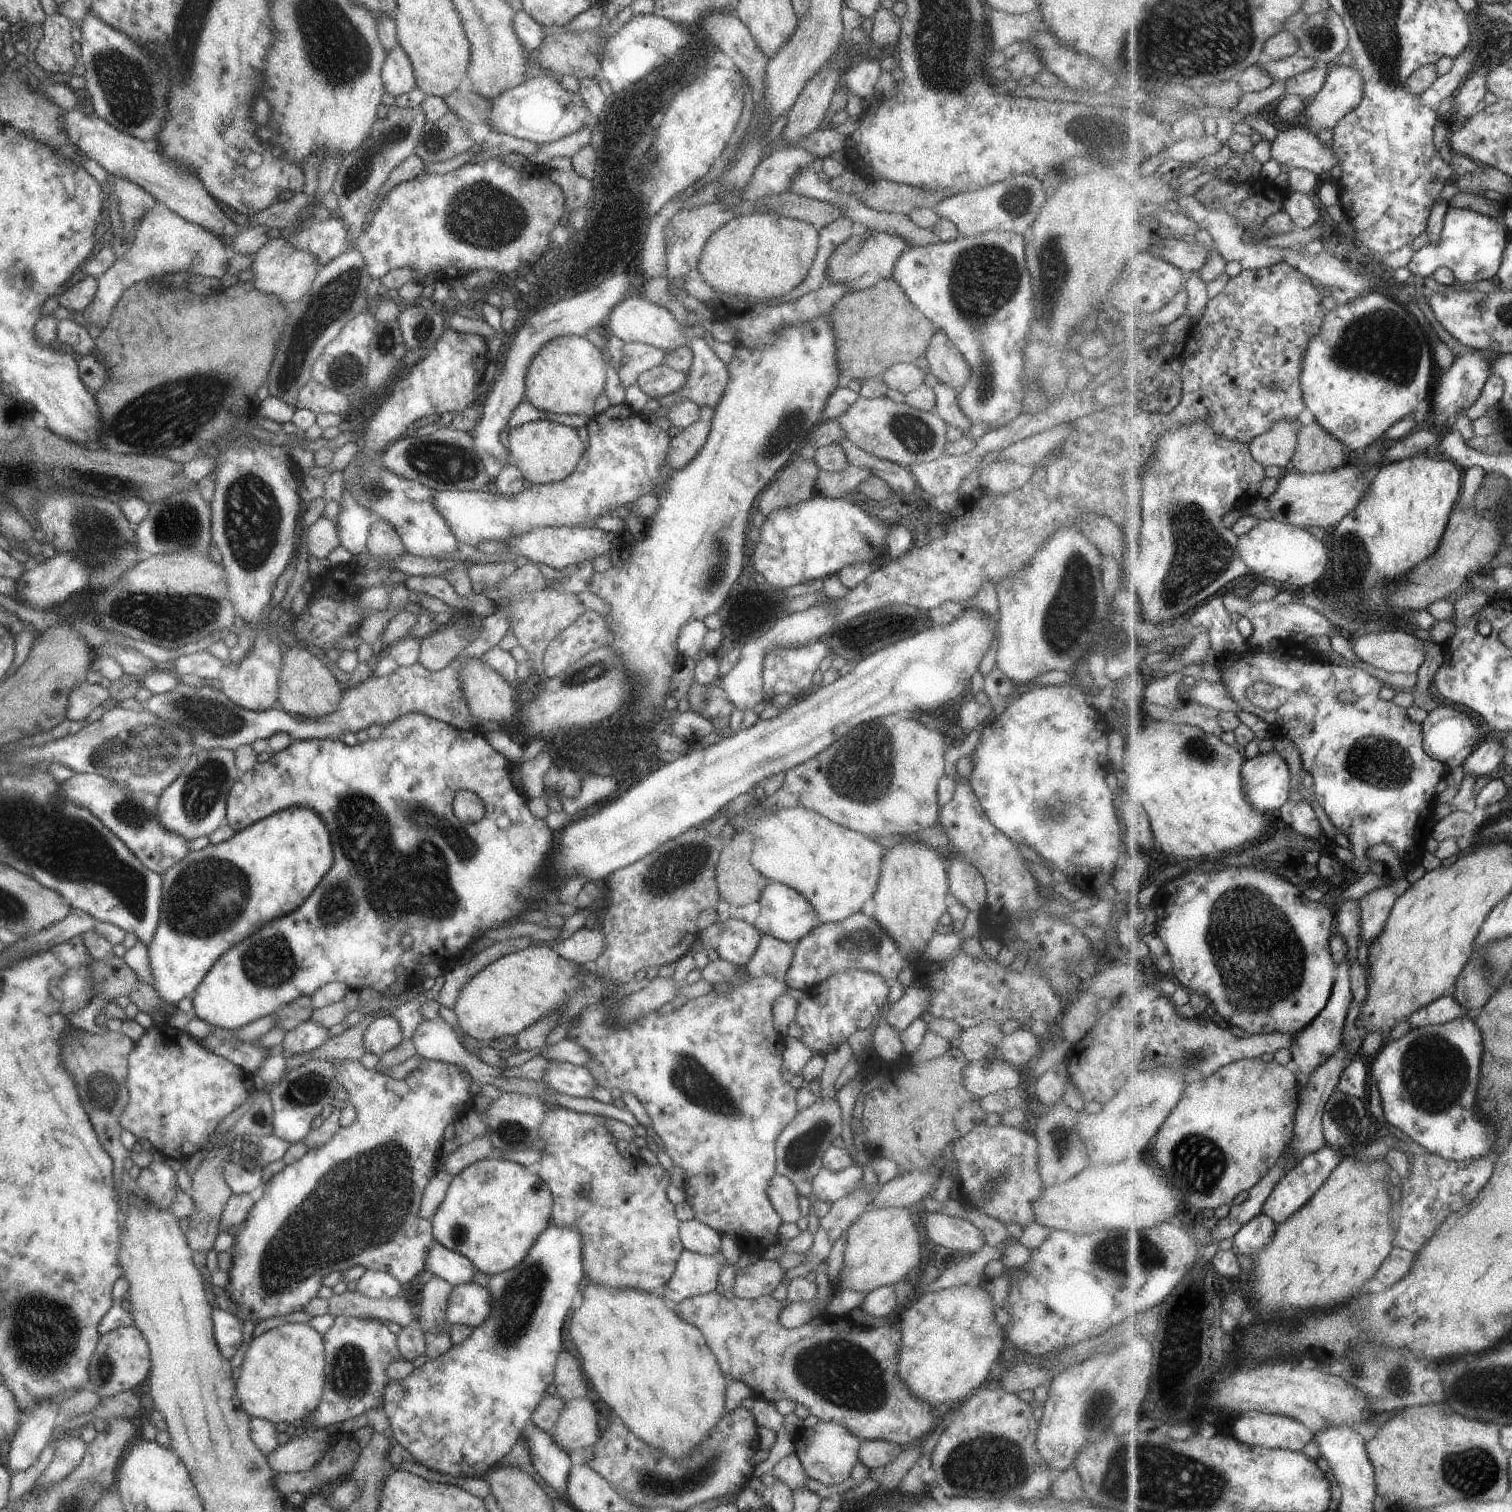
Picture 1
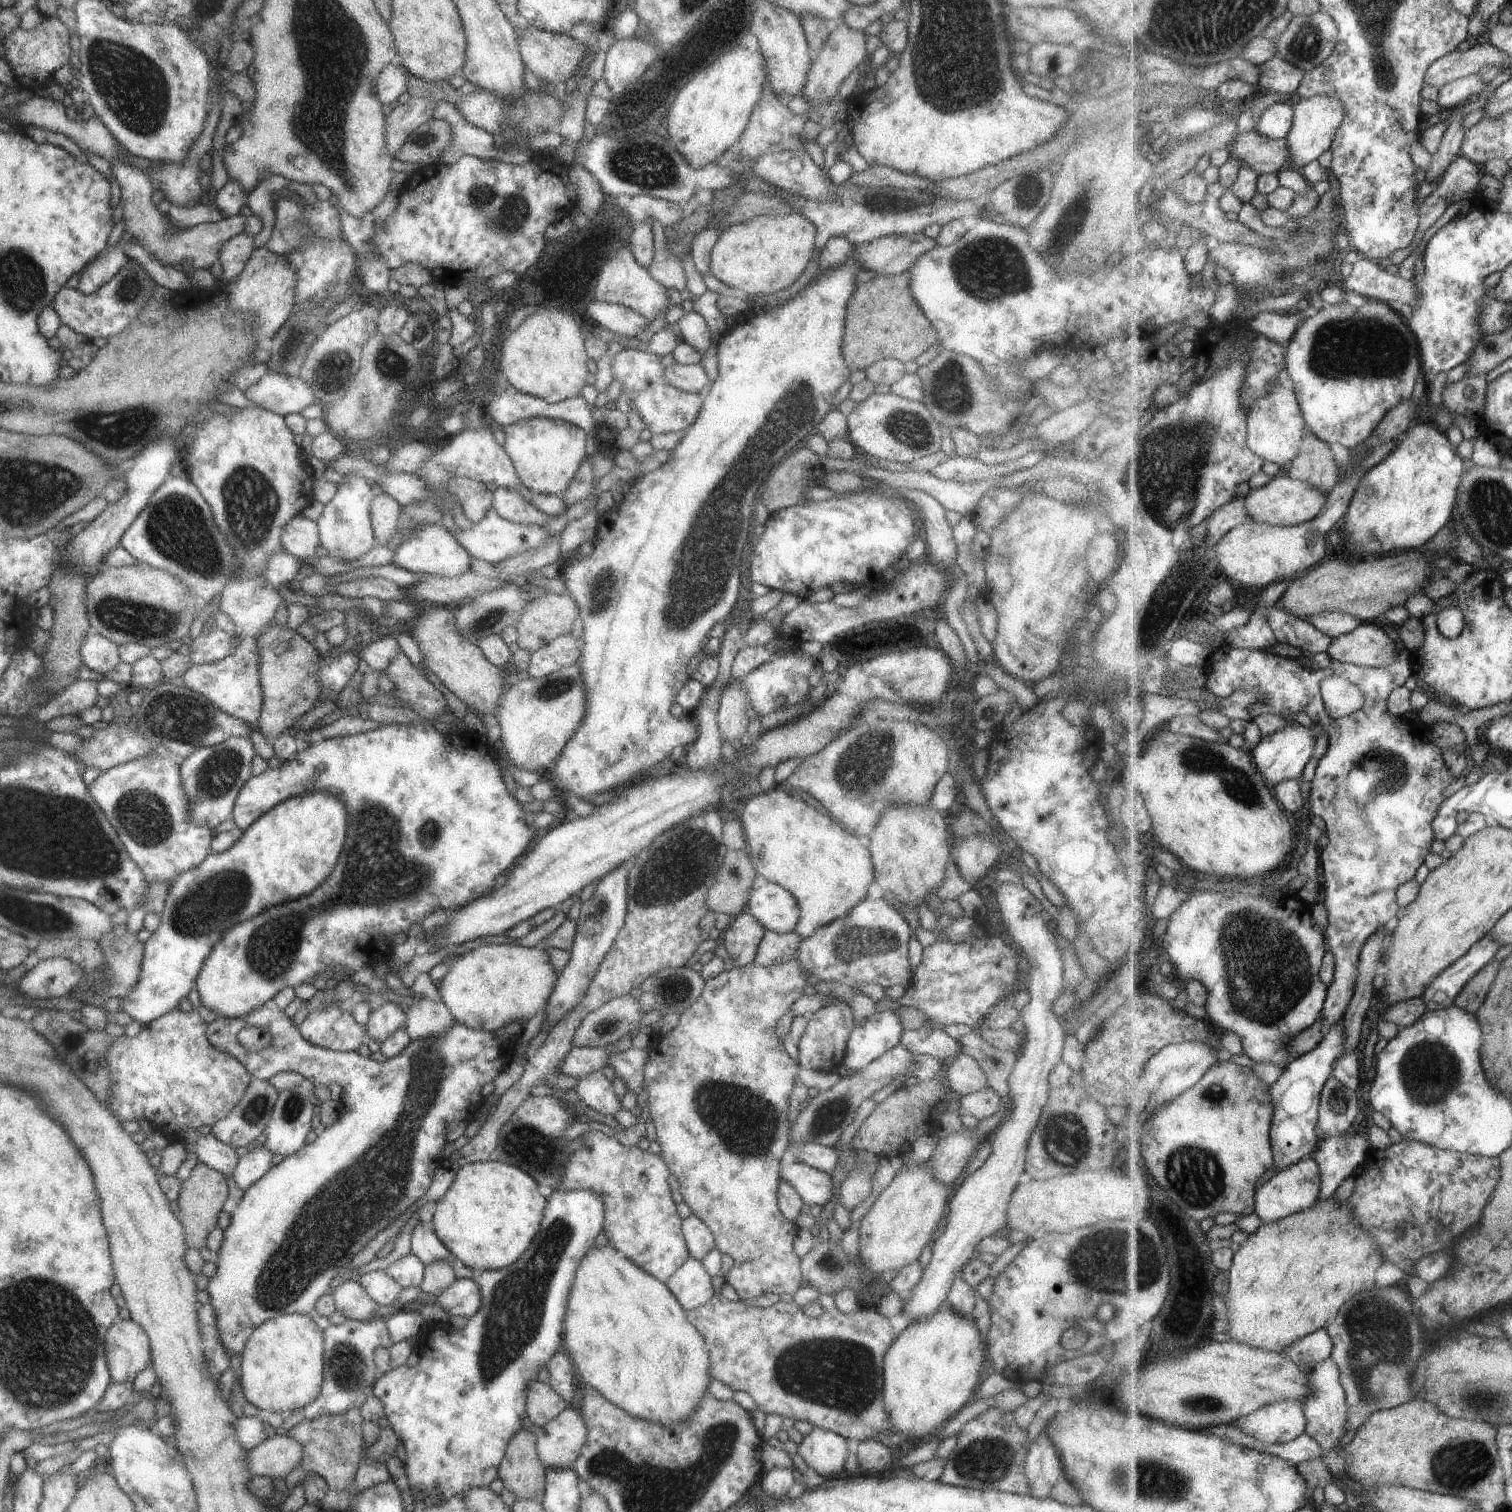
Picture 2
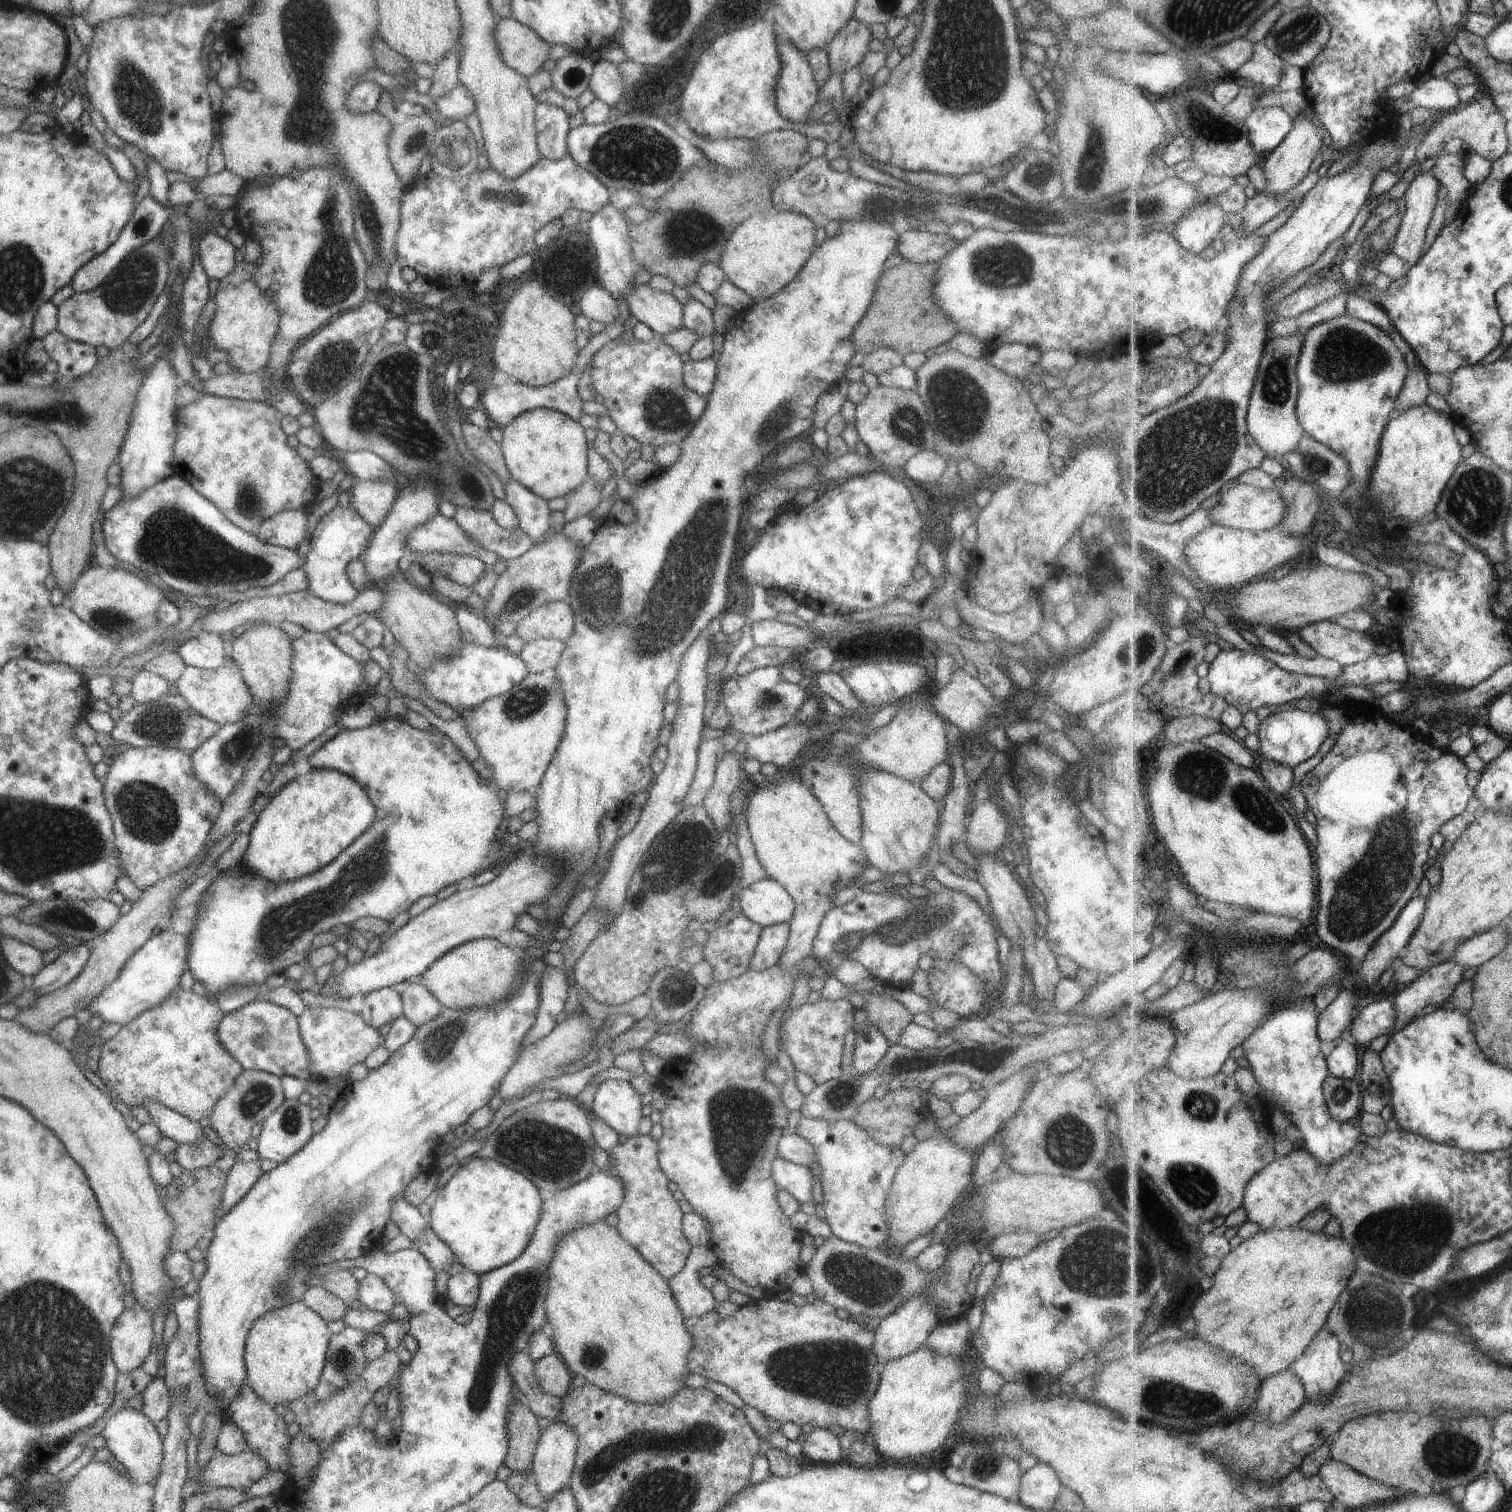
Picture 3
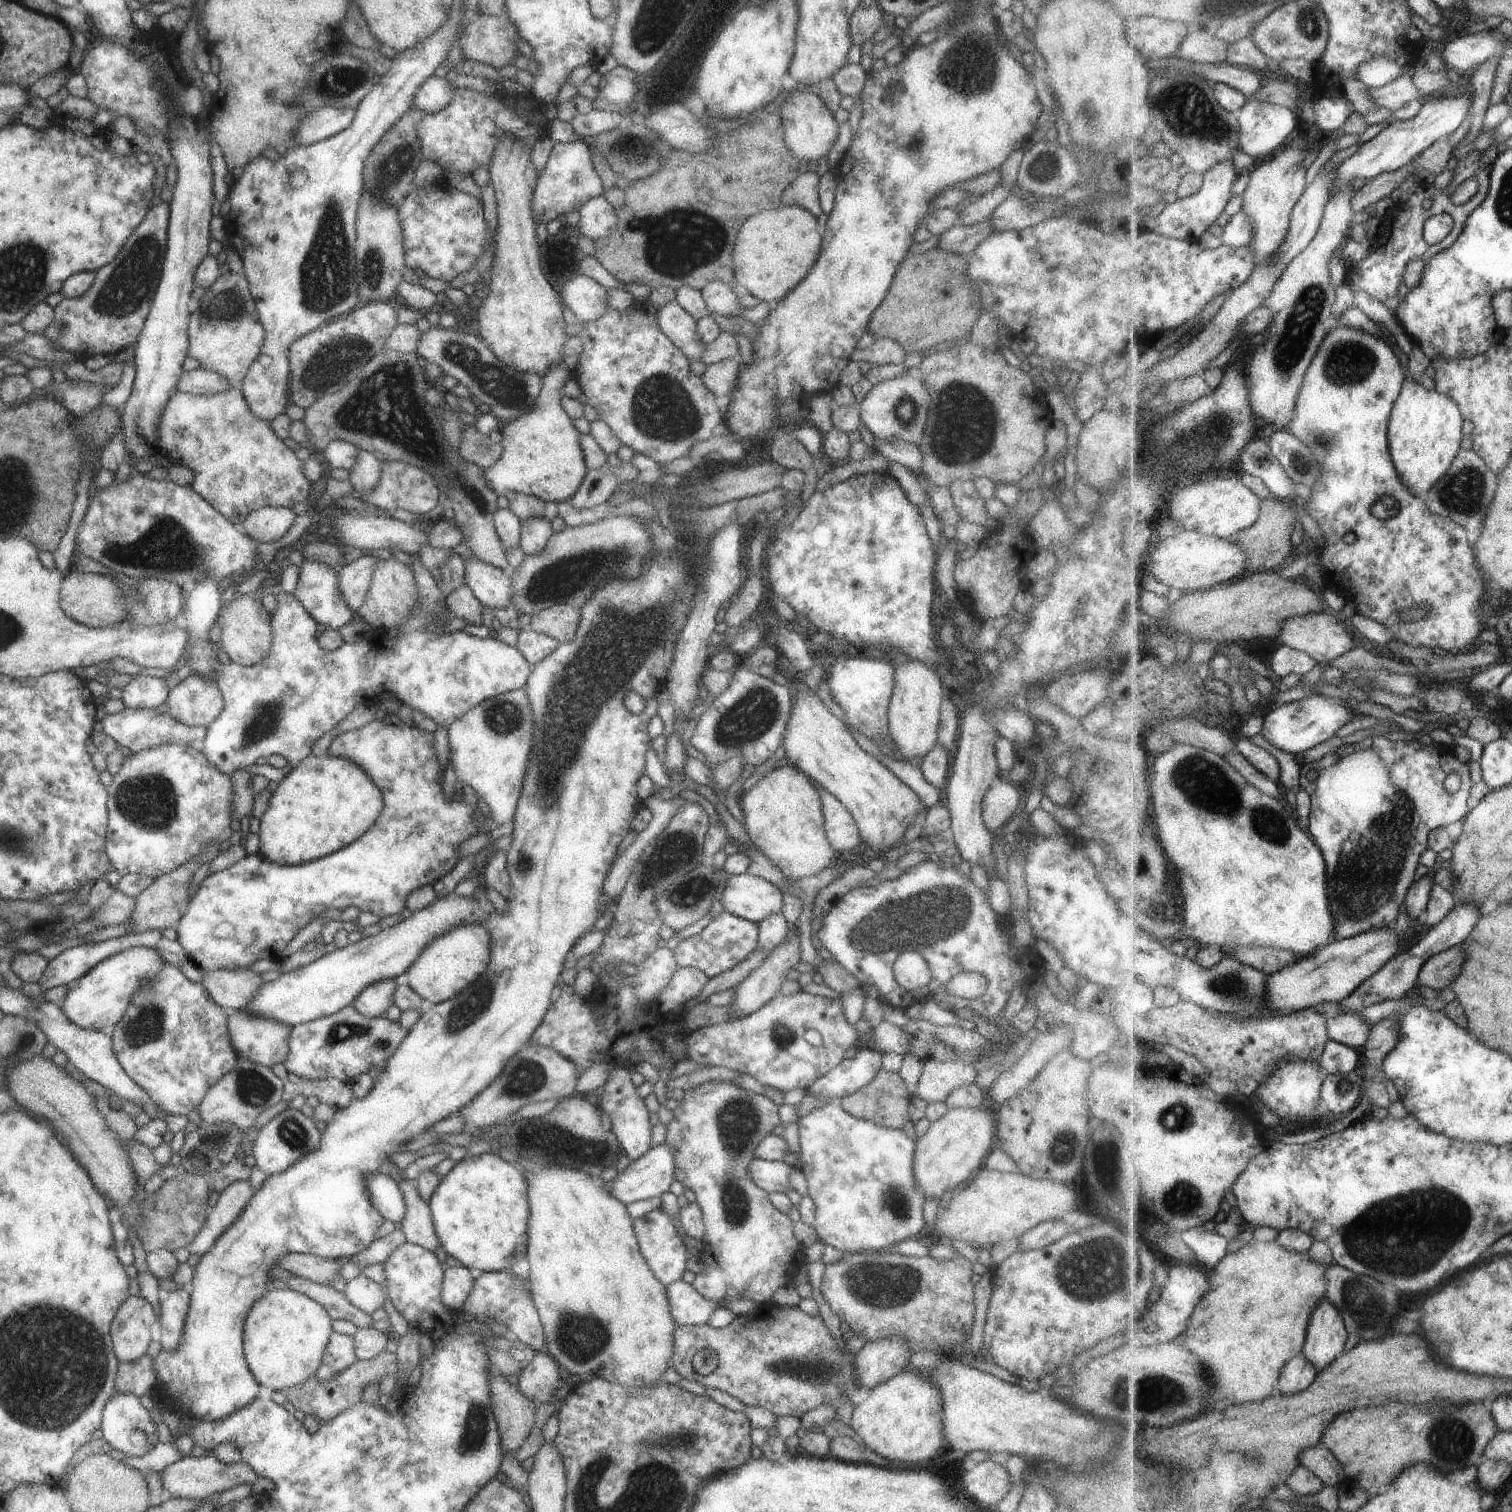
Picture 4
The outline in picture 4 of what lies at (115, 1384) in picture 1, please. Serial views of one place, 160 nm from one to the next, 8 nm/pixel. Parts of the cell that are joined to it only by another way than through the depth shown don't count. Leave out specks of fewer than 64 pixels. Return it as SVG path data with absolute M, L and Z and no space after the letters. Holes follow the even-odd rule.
M129 1296L117 1308L108 1334L118 1362L133 1362L146 1354L151 1342L150 1326L156 1322L151 1304L141 1296Z

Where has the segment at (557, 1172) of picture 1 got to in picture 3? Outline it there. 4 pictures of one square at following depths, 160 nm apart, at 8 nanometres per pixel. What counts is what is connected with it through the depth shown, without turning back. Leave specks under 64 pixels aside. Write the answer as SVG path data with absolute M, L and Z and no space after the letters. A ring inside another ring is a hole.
M637 1134L626 1138L623 1144L615 1144L606 1153L609 1156L609 1166L604 1173L611 1176L615 1174L625 1186L623 1204L615 1210L617 1232L639 1252L654 1272L667 1280L685 1266L691 1246L681 1231L683 1214L678 1202L667 1189L668 1180L657 1163L657 1140L651 1134Z

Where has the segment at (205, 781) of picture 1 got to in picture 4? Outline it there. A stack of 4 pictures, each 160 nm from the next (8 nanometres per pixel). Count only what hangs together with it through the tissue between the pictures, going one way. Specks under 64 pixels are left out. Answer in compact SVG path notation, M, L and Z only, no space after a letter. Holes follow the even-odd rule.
M418 554L408 556L407 566L413 574L417 602L405 622L391 628L370 627L363 632L361 641L344 643L340 648L325 651L316 644L314 621L288 587L277 594L275 608L270 609L273 613L269 622L271 643L267 656L251 666L233 662L220 664L218 660L211 664L211 674L219 688L223 708L213 723L205 729L205 737L199 746L203 756L215 768L229 776L249 764L262 762L271 755L283 756L287 763L295 765L310 755L312 744L347 716L353 705L371 707L393 694L399 703L433 719L437 727L447 727L475 704L523 687L532 666L520 656L515 647L500 644L493 636L483 639L471 636L463 630L444 632L448 618L440 617L437 610L441 605L445 607L447 593L442 591L442 583L433 580L433 574L421 566ZM388 629L396 630L394 637L389 637Z

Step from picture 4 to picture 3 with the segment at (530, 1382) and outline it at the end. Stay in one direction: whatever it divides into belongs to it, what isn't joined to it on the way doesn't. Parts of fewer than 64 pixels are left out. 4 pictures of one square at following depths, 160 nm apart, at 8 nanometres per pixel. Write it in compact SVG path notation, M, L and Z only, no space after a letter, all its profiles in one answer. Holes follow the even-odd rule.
M553 1352L533 1361L533 1376L537 1388L545 1394L562 1399L571 1390L571 1376L565 1370L562 1358Z

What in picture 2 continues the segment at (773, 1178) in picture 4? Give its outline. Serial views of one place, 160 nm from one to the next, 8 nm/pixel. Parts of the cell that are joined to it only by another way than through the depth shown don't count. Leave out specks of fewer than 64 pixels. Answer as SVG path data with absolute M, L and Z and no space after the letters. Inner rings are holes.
M803 1163L787 1166L785 1181L797 1192L803 1205L823 1206L830 1200L832 1183L829 1174Z

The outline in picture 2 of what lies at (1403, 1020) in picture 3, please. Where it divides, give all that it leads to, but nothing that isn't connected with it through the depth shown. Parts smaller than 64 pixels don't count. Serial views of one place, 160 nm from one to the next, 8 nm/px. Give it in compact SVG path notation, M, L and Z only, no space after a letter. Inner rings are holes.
M1491 933L1485 936L1481 942L1477 942L1465 956L1457 962L1453 962L1449 968L1445 968L1419 996L1428 1011L1449 1008L1455 1003L1456 998L1463 992L1467 982L1487 964L1493 960L1493 956L1501 950L1501 944L1491 938Z

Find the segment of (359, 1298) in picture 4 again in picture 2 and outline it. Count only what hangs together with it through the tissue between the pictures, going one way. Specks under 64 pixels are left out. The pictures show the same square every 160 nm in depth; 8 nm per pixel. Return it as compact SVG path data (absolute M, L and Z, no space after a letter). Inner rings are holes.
M373 1270L359 1276L359 1285L377 1306L394 1304L401 1286L393 1278L389 1278L384 1270Z

